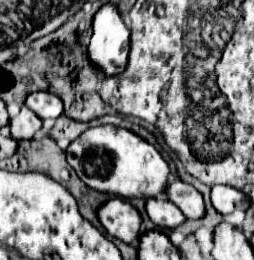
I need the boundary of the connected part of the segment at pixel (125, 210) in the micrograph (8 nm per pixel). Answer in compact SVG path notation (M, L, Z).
M116 197L104 203L98 209L98 219L110 237L116 237L124 243L136 243L140 239L142 217L140 213L124 199Z

